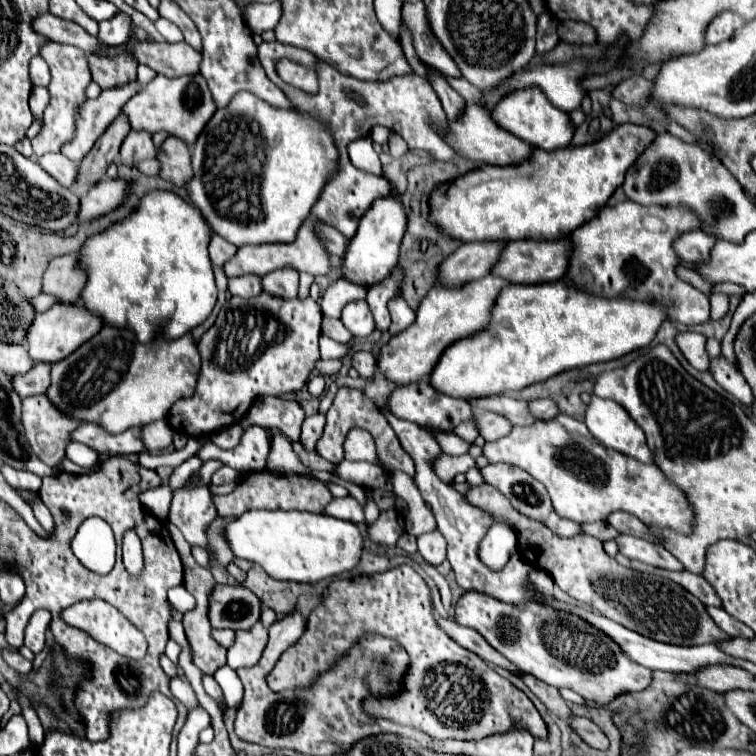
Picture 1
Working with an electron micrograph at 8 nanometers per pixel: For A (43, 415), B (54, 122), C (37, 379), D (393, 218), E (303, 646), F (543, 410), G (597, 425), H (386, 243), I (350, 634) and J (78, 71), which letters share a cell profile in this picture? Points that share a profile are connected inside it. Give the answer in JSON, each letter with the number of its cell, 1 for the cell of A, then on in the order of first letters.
{"A":1,"B":2,"C":3,"D":4,"E":5,"F":6,"G":7,"H":4,"I":5,"J":2}

